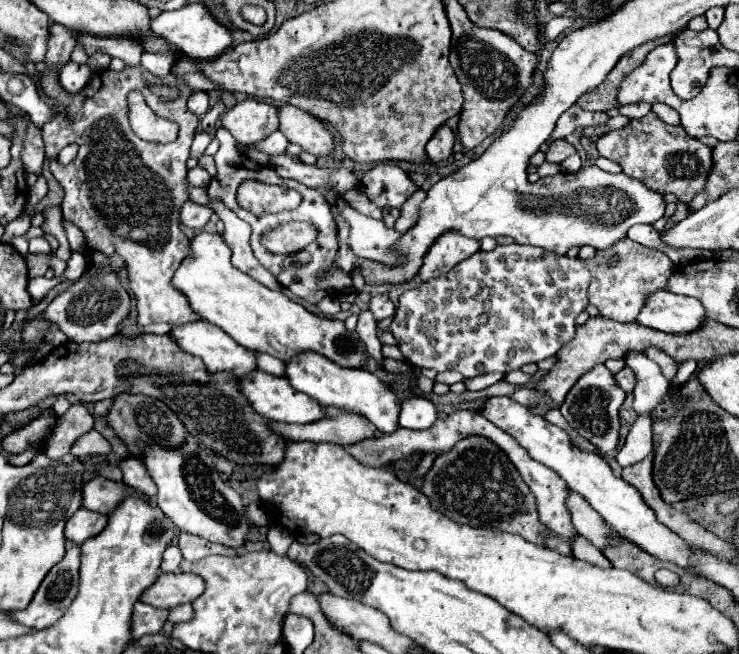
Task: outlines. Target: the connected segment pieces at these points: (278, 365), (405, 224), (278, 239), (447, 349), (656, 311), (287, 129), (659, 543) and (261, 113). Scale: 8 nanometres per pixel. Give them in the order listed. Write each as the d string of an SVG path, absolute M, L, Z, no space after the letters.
M257 351L257 353L255 353L255 359L257 359L257 369L261 369L261 371L265 371L265 373L271 373L271 375L283 377L283 373L285 373L285 363L279 361L277 357L271 357L271 355L267 355L267 353Z
M417 189L405 203L403 203L403 209L401 209L401 215L395 223L395 229L399 233L407 233L415 223L417 223L417 217L419 217L419 207L423 203L423 199L427 197L427 193L423 189Z
M291 221L277 229L267 231L263 237L263 245L271 253L295 253L309 245L315 239L315 235L317 231L313 225Z
M497 245L493 251L477 251L471 257L467 257L465 261L461 261L455 269L451 269L447 275L443 277L435 277L429 279L425 283L419 283L417 287L405 291L399 297L399 307L397 313L393 317L391 323L391 333L397 341L397 347L401 349L405 361L417 369L429 367L435 371L459 371L463 377L477 377L483 373L509 373L515 369L521 369L527 363L539 363L541 359L553 357L567 341L573 339L575 335L575 319L577 315L587 307L587 287L591 281L591 273L587 267L587 261L579 259L579 257L567 257L567 255L559 255L559 253L545 253L541 247L531 247L531 245Z
M667 287L651 293L651 297L645 299L641 313L637 315L637 323L667 333L695 331L703 319L705 311L697 299L675 295Z
M283 105L279 109L279 121L279 131L291 143L301 145L303 151L313 153L315 157L325 157L333 153L335 137L317 117L303 113L303 109L297 109L293 105Z
M493 397L487 399L481 415L485 419L489 419L491 423L495 423L497 427L501 427L503 431L507 431L519 445L525 447L525 451L539 463L547 465L549 469L557 471L561 475L561 479L567 483L567 487L579 495L583 495L583 499L627 541L639 545L643 551L651 553L653 557L677 563L679 567L683 567L685 571L689 569L689 573L699 573L695 567L689 565L689 551L687 551L687 543L675 535L671 529L667 529L663 523L657 521L655 513L645 505L645 501L641 499L639 491L635 487L631 487L629 483L625 483L623 479L615 477L609 463L605 459L601 459L597 453L583 453L581 449L575 449L571 445L569 435L549 423L547 419L543 419L541 415L535 415L529 407L513 401L511 397Z
M257 99L237 103L223 117L223 127L229 129L241 145L251 145L269 137L269 133L277 131L277 125L277 107Z

